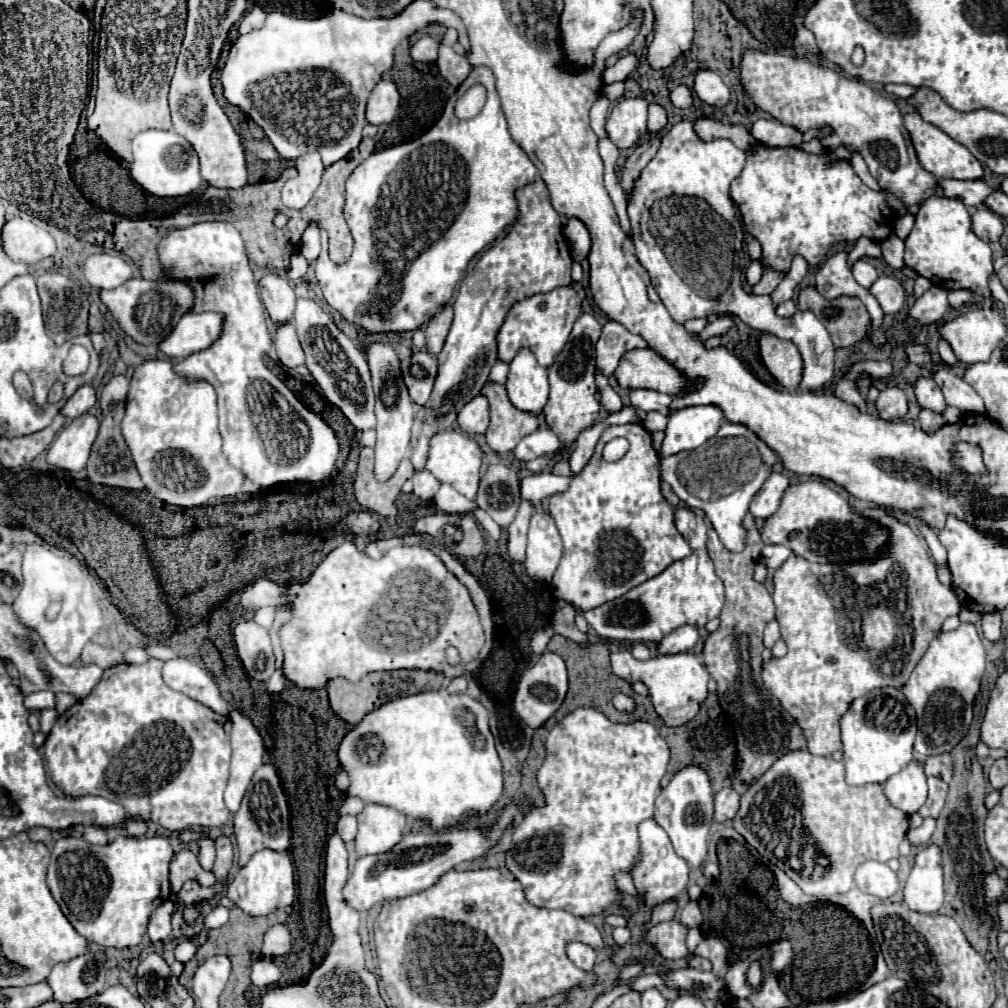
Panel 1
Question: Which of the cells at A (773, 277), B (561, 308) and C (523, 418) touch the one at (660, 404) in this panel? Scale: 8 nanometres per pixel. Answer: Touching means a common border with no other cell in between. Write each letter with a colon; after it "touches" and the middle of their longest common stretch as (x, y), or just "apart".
A: apart
B: apart
C: apart

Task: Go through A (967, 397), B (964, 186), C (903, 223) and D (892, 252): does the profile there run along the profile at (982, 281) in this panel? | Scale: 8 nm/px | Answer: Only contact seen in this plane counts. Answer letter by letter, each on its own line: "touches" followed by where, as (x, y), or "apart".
A: apart
B: touches (955, 199)
C: touches (912, 228)
D: touches (903, 253)

